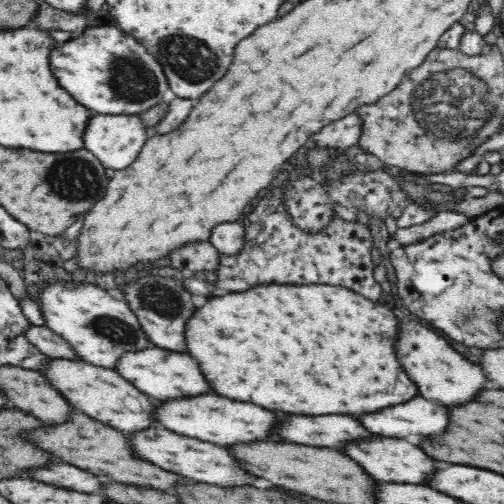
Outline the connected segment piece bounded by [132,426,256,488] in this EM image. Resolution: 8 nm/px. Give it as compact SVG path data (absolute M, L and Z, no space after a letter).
M162 426L150 428L148 432L140 432L140 436L132 438L132 444L136 444L136 448L140 448L140 452L144 452L144 456L148 456L148 460L160 464L162 468L178 472L182 476L194 478L198 482L232 488L232 486L244 486L244 484L250 484L252 480L256 480L256 476L252 472L248 472L240 464L240 460L228 452L228 448L174 434Z

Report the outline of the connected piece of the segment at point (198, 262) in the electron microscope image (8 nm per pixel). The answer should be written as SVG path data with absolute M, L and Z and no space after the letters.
M192 244L192 248L184 248L178 252L176 260L172 262L178 270L192 270L192 272L212 272L220 266L220 252L212 244Z

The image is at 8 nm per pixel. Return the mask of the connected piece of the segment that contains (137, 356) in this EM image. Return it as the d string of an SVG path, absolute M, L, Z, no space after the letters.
M146 348L142 352L132 352L122 356L116 364L116 371L126 379L132 380L142 392L158 400L180 400L180 398L196 398L202 394L214 394L212 384L206 380L200 364L190 354L168 352L162 348Z

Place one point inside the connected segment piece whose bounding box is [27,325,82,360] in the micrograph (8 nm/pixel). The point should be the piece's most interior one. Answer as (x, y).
(50, 342)

